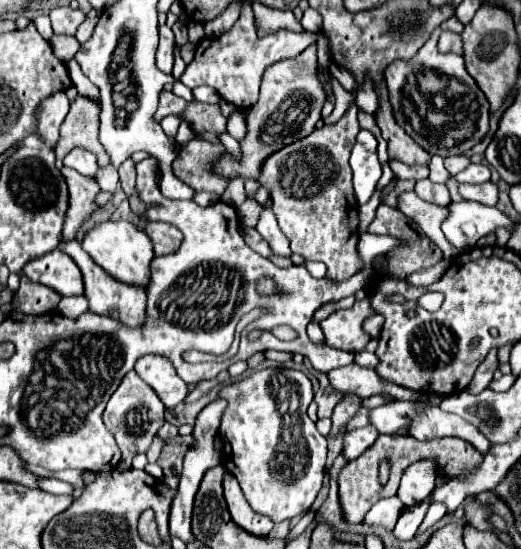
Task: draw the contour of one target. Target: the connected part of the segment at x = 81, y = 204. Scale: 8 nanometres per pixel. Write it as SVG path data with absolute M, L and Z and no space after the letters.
M62 167L60 171L66 177L68 191L70 191L70 209L66 213L62 241L72 241L72 239L76 239L76 233L84 225L84 221L90 219L90 215L98 209L96 195L98 195L100 187L94 177L80 175L78 171L74 171L70 167Z

